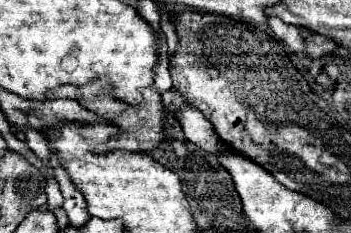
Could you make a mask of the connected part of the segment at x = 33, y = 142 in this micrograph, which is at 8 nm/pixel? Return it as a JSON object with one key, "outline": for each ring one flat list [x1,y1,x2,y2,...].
{"outline":[[27,128,25,130,25,135,28,147,45,163,48,167,48,173,52,173,49,164,49,149,43,134,33,128]]}

